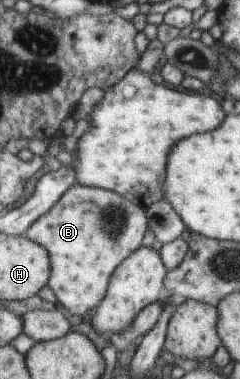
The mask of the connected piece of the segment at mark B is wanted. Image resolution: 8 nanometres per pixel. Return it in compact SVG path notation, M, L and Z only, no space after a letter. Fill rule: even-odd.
M75 184L46 215L31 224L25 236L43 248L51 248L55 272L51 272L48 285L61 306L81 316L105 298L115 268L141 246L147 232L147 219L143 208L119 193Z

